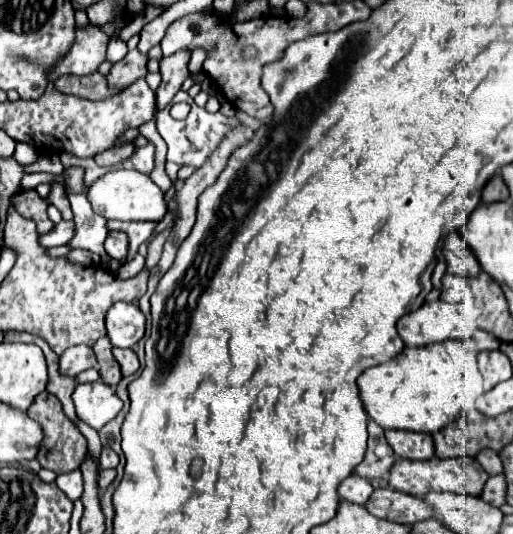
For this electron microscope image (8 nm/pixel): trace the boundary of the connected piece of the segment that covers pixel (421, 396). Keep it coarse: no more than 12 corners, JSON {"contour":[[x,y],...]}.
{"contour":[[484,337],[404,348],[358,378],[382,428],[436,434],[474,410]]}

